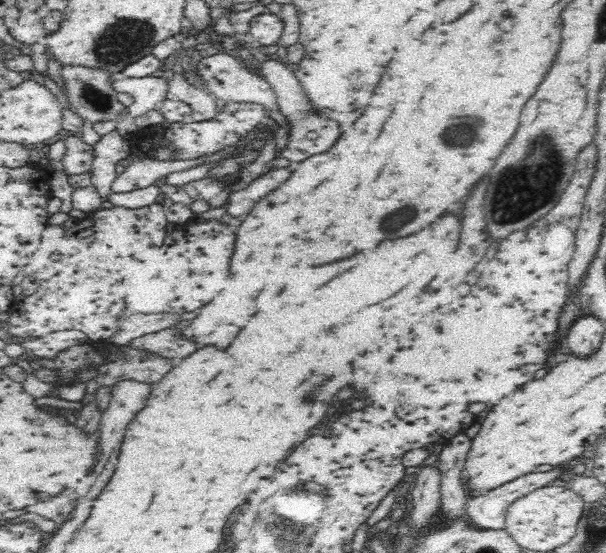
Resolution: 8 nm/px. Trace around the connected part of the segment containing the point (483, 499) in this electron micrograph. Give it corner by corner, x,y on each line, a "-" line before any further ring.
553,468
549,472
531,472
531,474
525,474
521,478
506,482
485,493
476,494
466,502
465,519
475,529
504,529
505,516
501,516
501,514
506,514
510,504
535,489
559,482
561,480
559,476
561,476
561,472
557,468

